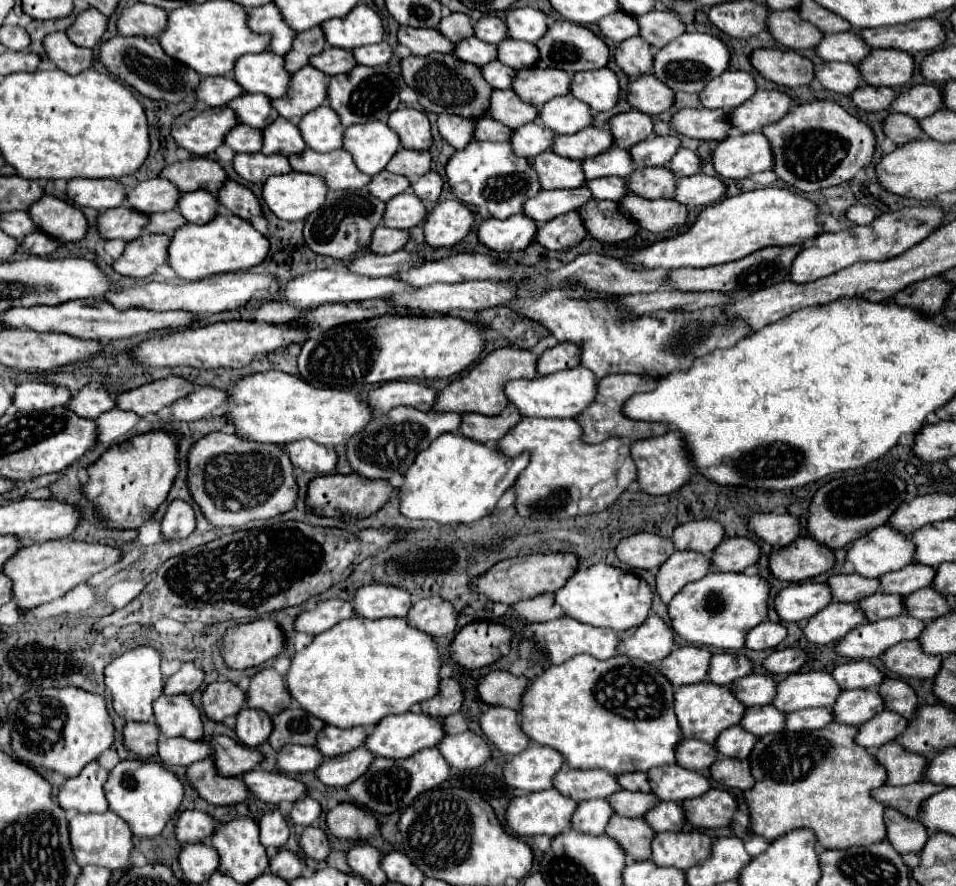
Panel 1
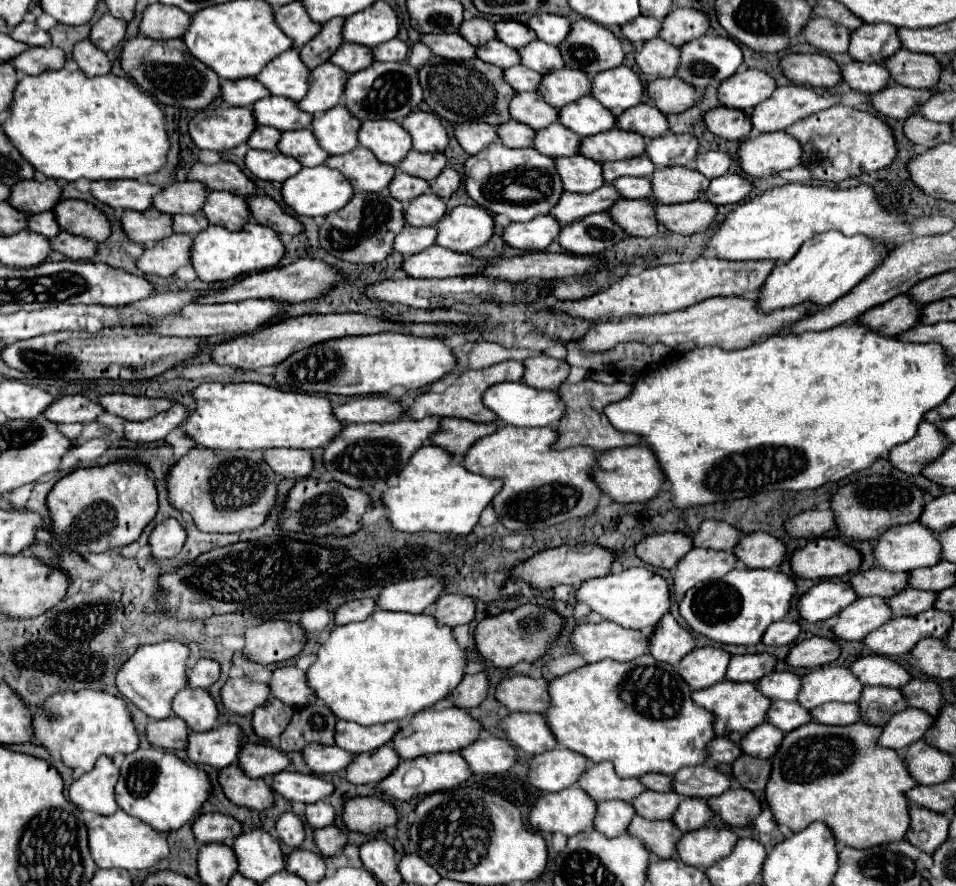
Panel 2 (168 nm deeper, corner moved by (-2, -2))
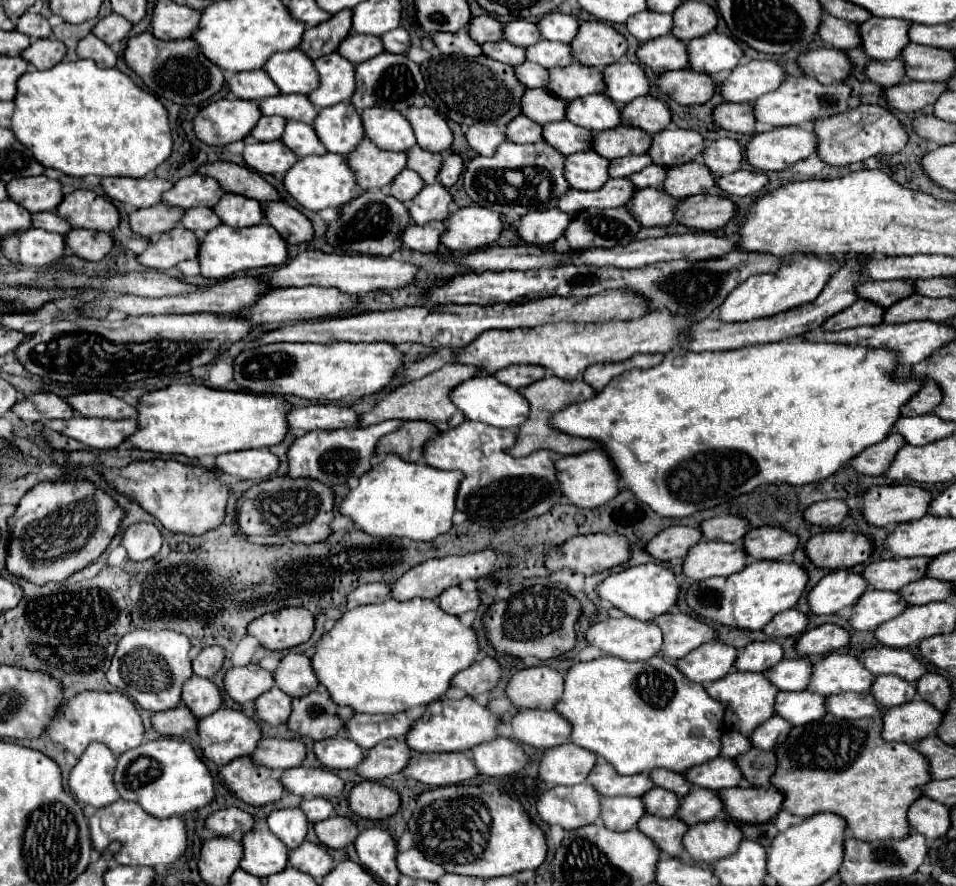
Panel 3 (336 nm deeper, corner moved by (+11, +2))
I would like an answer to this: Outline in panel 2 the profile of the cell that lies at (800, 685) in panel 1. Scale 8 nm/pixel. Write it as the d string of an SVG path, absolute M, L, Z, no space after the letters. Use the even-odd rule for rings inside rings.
M822 666L802 676L798 704L810 710L826 702L858 702L862 692L858 678L844 666Z

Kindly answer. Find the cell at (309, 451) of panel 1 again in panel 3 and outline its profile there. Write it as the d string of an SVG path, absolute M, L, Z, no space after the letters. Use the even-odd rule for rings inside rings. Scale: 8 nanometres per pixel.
M267 448L239 450L215 456L213 468L239 480L265 480L279 468L279 460Z

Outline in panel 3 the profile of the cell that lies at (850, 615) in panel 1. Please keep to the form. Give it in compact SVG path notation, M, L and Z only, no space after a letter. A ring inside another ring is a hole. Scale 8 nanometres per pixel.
M867 590L855 604L855 614L851 616L851 626L855 630L873 630L883 622L899 616L909 604L899 596L899 592Z

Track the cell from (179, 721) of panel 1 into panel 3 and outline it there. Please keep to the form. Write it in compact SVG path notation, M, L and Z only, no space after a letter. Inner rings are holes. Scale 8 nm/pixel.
M193 676L183 688L183 702L197 718L205 718L223 706L223 696L211 680Z

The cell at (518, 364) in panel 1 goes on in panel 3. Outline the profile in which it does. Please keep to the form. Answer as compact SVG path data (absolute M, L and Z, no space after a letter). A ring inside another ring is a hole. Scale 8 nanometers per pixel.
M445 364L439 370L423 376L421 380L415 380L415 382L409 382L409 384L403 384L403 386L391 390L373 410L361 414L357 426L359 428L361 426L371 426L371 424L383 422L383 420L391 420L391 418L397 418L397 420L425 420L425 422L433 424L439 432L445 432L453 426L459 426L465 420L465 416L461 416L461 412L453 404L449 404L449 392L457 384L473 378L475 372L477 372L477 368L473 368L473 366Z

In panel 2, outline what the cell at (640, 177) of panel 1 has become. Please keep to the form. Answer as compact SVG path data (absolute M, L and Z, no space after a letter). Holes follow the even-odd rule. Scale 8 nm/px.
M682 166L656 168L650 182L652 182L652 198L662 204L698 200L702 198L702 192L710 184L710 180L700 172Z

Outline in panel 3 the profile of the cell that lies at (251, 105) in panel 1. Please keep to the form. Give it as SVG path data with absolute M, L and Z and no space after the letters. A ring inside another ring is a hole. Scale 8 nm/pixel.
M279 94L279 96L265 98L259 106L263 114L267 116L279 114L279 116L285 116L287 120L299 120L305 124L313 124L317 116L317 108L309 102L311 100L305 94Z

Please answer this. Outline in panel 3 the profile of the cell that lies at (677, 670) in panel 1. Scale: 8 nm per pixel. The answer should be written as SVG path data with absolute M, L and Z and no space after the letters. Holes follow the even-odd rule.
M709 642L679 658L677 668L693 682L709 684L727 676L735 664L737 650L723 642Z

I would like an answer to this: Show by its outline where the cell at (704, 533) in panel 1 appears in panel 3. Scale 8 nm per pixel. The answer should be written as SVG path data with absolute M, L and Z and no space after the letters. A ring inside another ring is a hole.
M715 516L701 524L701 532L705 540L717 542L737 542L749 532L749 522L741 516Z

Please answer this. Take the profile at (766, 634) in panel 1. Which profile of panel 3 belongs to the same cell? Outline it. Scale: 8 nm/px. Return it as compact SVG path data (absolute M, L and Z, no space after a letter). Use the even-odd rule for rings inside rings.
M791 608L791 610L785 610L785 612L781 612L781 614L777 614L765 628L763 628L763 632L767 634L767 636L801 636L803 632L805 632L805 628L807 628L807 622L809 622L809 618L807 618L807 614L803 614L803 612L799 612L797 608Z

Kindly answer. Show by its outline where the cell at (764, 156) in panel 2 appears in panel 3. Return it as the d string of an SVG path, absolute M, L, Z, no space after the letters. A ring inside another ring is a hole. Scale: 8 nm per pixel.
M783 126L755 134L747 144L749 164L763 172L785 170L815 152L817 134L799 126Z

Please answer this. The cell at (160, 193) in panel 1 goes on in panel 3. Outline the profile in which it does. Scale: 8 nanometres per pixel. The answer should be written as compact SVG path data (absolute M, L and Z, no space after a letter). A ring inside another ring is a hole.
M193 174L189 178L181 178L171 190L167 190L163 202L187 210L193 206L215 206L221 196L223 188L215 178Z

